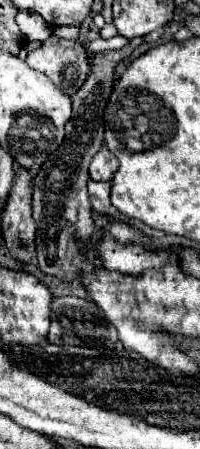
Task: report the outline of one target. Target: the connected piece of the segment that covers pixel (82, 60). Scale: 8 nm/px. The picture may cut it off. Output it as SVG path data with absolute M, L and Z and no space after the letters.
M50 36L34 52L28 52L26 64L46 74L58 90L68 96L76 94L88 76L88 56L82 46L72 40Z

